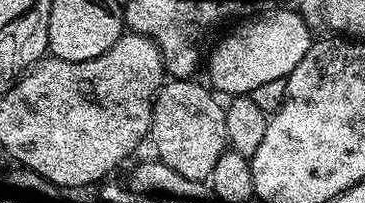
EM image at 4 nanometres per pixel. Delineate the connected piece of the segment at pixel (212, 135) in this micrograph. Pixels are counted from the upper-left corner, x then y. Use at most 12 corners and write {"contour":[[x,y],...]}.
{"contour":[[168,78],[150,142],[188,181],[210,180],[228,150],[210,86]]}

